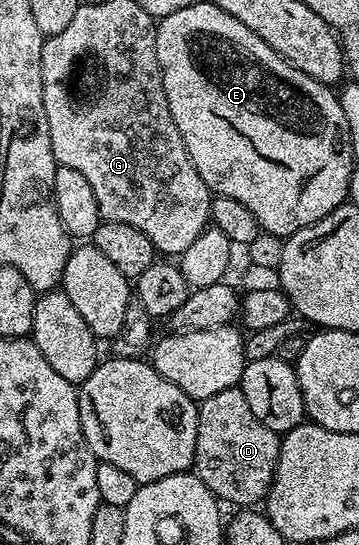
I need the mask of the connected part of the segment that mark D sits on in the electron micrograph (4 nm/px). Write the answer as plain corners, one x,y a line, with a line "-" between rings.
237,387
218,391
218,395
210,395
210,399
198,405
198,439
196,440
196,460
194,472
196,476
210,487
210,491
221,502
236,505
235,507
256,507
267,498
268,488
276,474
276,464
280,454
281,434
270,431
266,423
262,423
250,411
250,403
246,403
246,395

